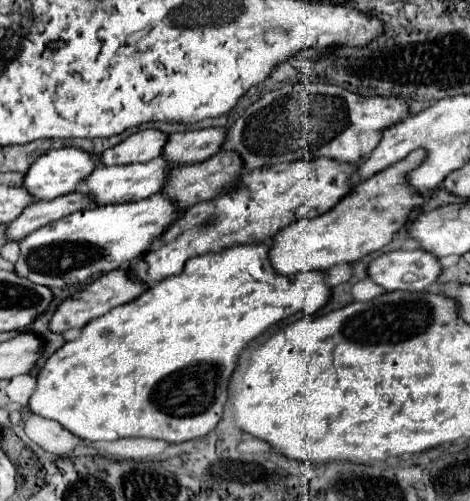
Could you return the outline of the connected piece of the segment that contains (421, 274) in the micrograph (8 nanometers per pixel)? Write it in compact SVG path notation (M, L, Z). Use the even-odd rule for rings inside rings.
M393 250L369 264L369 278L385 290L423 290L441 274L439 260L425 250Z

